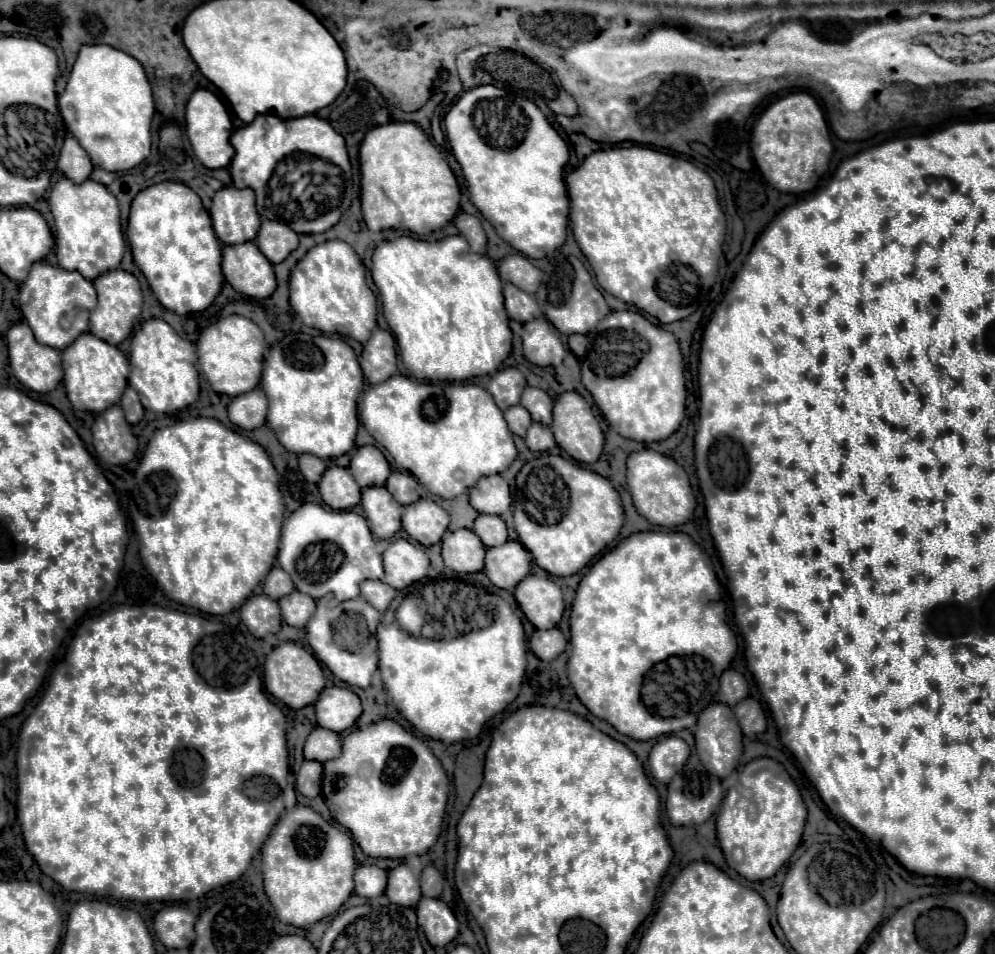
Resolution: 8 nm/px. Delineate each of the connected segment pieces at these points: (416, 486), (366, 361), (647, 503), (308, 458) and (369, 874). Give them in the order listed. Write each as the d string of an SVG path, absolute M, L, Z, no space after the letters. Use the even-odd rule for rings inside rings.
M392 471L386 481L386 487L392 493L392 497L402 505L410 505L424 495L422 485L410 473L402 471Z
M372 331L372 337L366 341L360 355L360 367L370 385L384 383L396 373L396 343L388 331Z
M652 449L630 453L626 459L626 483L628 483L636 511L642 517L646 517L652 525L676 527L686 523L690 515L694 513L696 499L692 495L688 475L672 457L666 457Z
M300 455L298 463L300 463L300 473L304 475L304 479L308 483L318 483L328 465L324 459L320 459L316 455Z
M360 865L354 873L354 893L360 897L380 897L386 887L386 871L376 865Z

